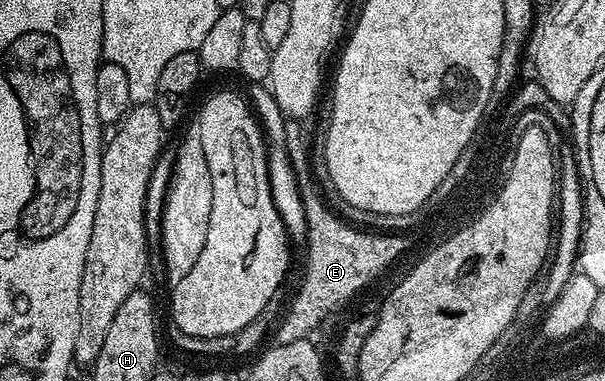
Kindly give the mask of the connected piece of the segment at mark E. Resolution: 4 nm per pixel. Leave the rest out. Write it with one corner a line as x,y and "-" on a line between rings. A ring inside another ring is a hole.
299,121
285,122
285,145
305,205
307,268
303,271
303,284
300,285
291,308
286,308
287,316
284,317
283,324
278,324
279,332
274,339
278,345
289,345
293,341
306,339
309,328
315,326
320,316
326,315
326,311
347,298
347,295
351,295
352,291
367,282
367,279
371,279
385,262
402,256
407,251
407,243
402,239
402,234
376,234
374,230
360,229
330,211
312,176
309,143
307,139
303,140
303,126

